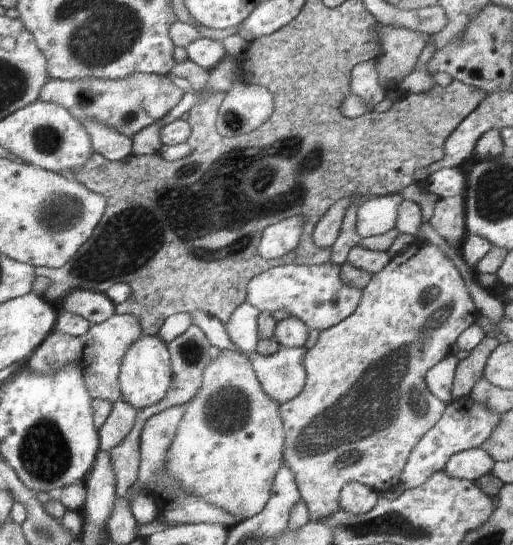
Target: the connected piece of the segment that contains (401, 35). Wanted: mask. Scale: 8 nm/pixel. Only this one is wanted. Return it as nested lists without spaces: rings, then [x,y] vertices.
[[[378,26],[378,30],[382,30],[380,34],[380,55],[376,59],[379,67],[380,86],[389,90],[396,89],[402,80],[406,79],[414,70],[419,56],[425,47],[425,36],[420,32],[408,30],[408,28],[396,28],[396,26]]]

